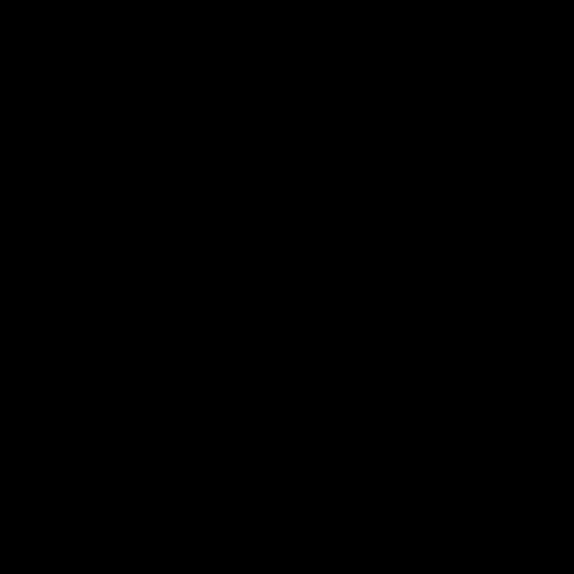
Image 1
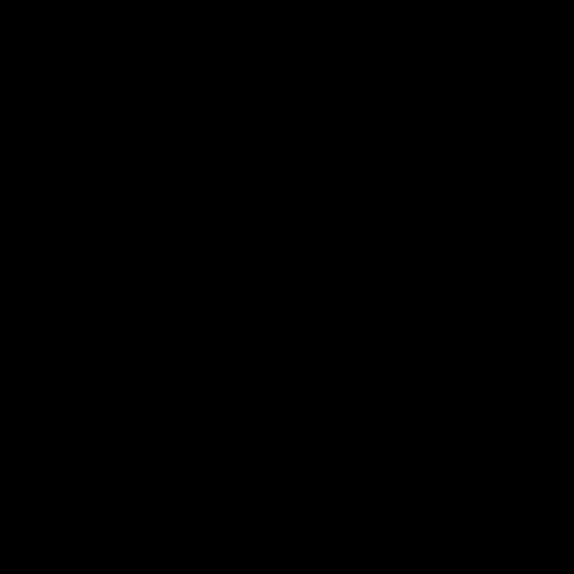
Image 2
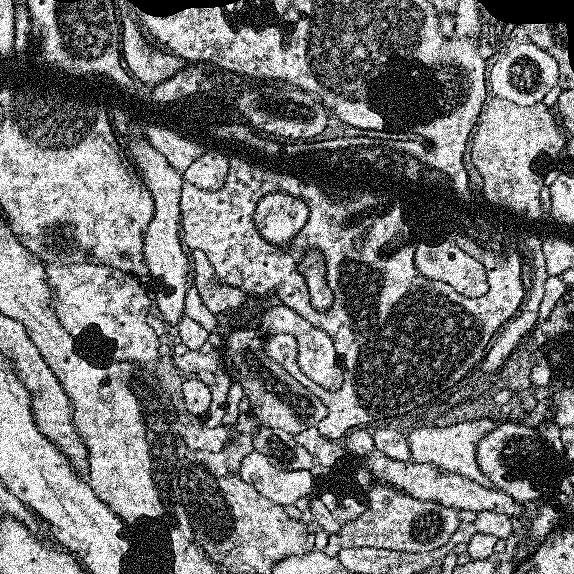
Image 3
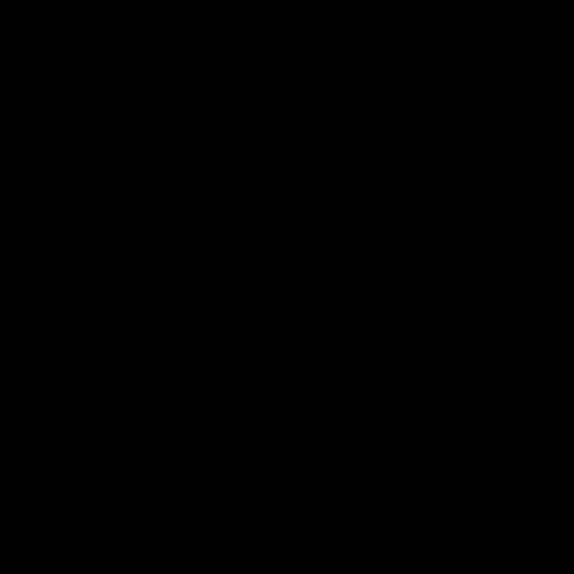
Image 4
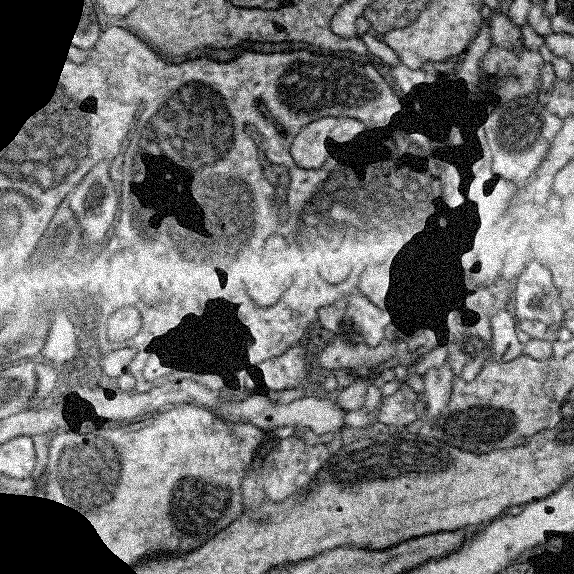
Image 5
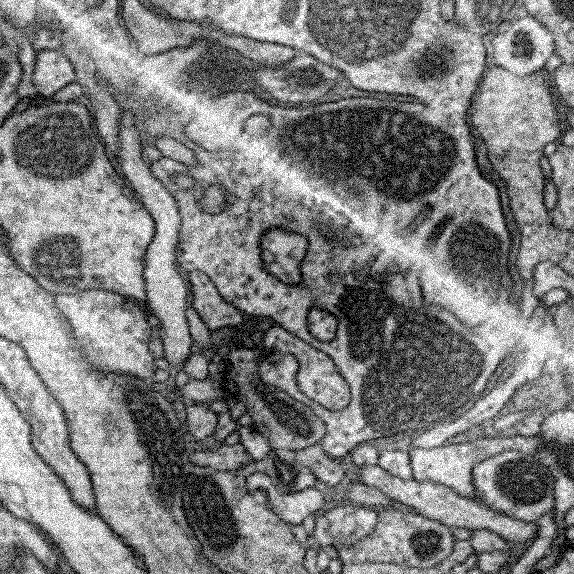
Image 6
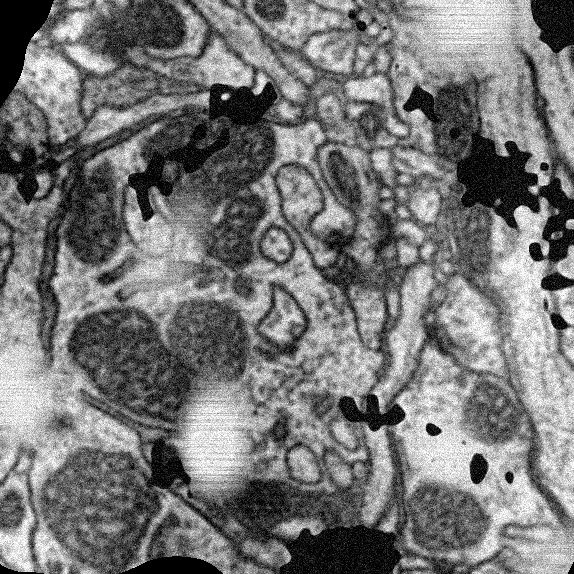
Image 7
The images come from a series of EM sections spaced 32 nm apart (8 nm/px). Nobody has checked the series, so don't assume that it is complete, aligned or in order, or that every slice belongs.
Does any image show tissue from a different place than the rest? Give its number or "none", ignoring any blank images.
none

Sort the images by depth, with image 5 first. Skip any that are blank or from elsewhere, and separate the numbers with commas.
5, 7, 6, 3

